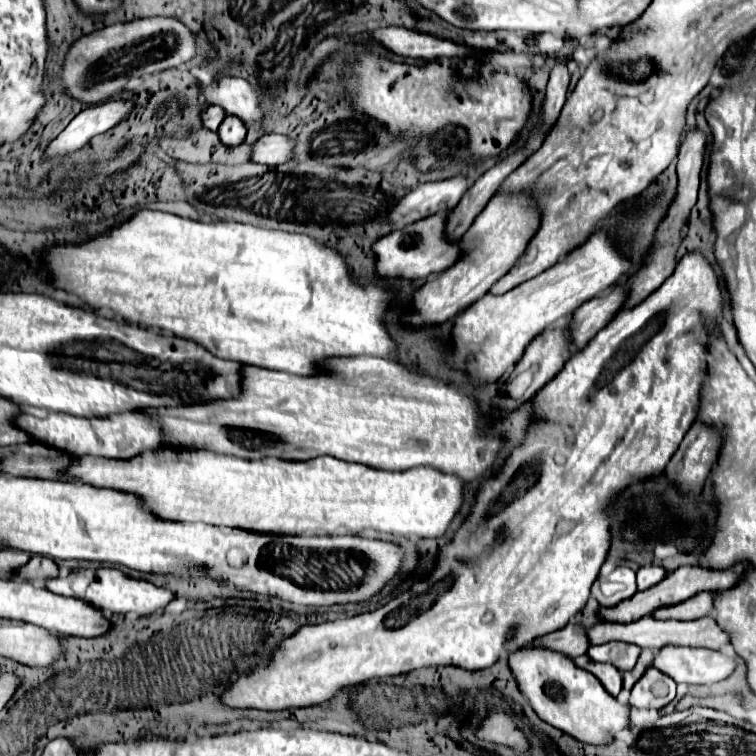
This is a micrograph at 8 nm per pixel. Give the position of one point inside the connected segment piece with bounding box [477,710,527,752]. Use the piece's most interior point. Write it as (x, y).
(498, 727)

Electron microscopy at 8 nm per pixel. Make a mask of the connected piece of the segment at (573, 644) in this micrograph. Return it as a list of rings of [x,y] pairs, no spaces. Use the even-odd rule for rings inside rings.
[[[567,624],[565,628],[551,632],[549,636],[541,636],[541,638],[533,640],[533,646],[561,652],[567,658],[575,658],[575,656],[581,656],[587,652],[589,640],[585,640],[585,628],[583,626],[575,628],[575,626]]]

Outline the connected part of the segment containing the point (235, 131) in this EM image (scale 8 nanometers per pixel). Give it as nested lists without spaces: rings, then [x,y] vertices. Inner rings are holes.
[[[227,116],[225,122],[221,124],[221,128],[217,130],[217,134],[225,146],[239,146],[245,142],[247,126],[241,124],[241,120],[237,120],[237,116]]]

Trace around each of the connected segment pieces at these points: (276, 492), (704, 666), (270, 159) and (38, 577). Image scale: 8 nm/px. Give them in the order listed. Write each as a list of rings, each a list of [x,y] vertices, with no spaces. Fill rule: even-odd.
[[[205,450],[161,452],[161,456],[149,456],[147,452],[147,456],[137,456],[137,460],[101,460],[93,456],[81,456],[73,462],[75,464],[73,468],[69,468],[69,476],[101,488],[139,492],[141,496],[145,496],[145,500],[149,500],[149,508],[153,508],[157,516],[179,522],[231,526],[247,532],[315,532],[333,536],[339,530],[377,530],[403,538],[441,538],[459,514],[459,508],[463,506],[463,480],[457,474],[441,472],[433,466],[415,466],[395,472],[365,466],[359,462],[337,460],[333,456],[319,456],[305,462],[289,462],[281,458],[247,460]]]
[[[665,646],[653,658],[651,666],[665,672],[675,682],[715,684],[733,674],[737,668],[737,656],[709,648]]]
[[[281,134],[261,136],[253,150],[253,162],[259,164],[285,164],[295,154],[295,140]]]
[[[31,556],[31,560],[15,572],[15,576],[19,580],[29,580],[33,584],[43,584],[45,580],[49,580],[57,574],[59,574],[57,564],[45,556]]]

